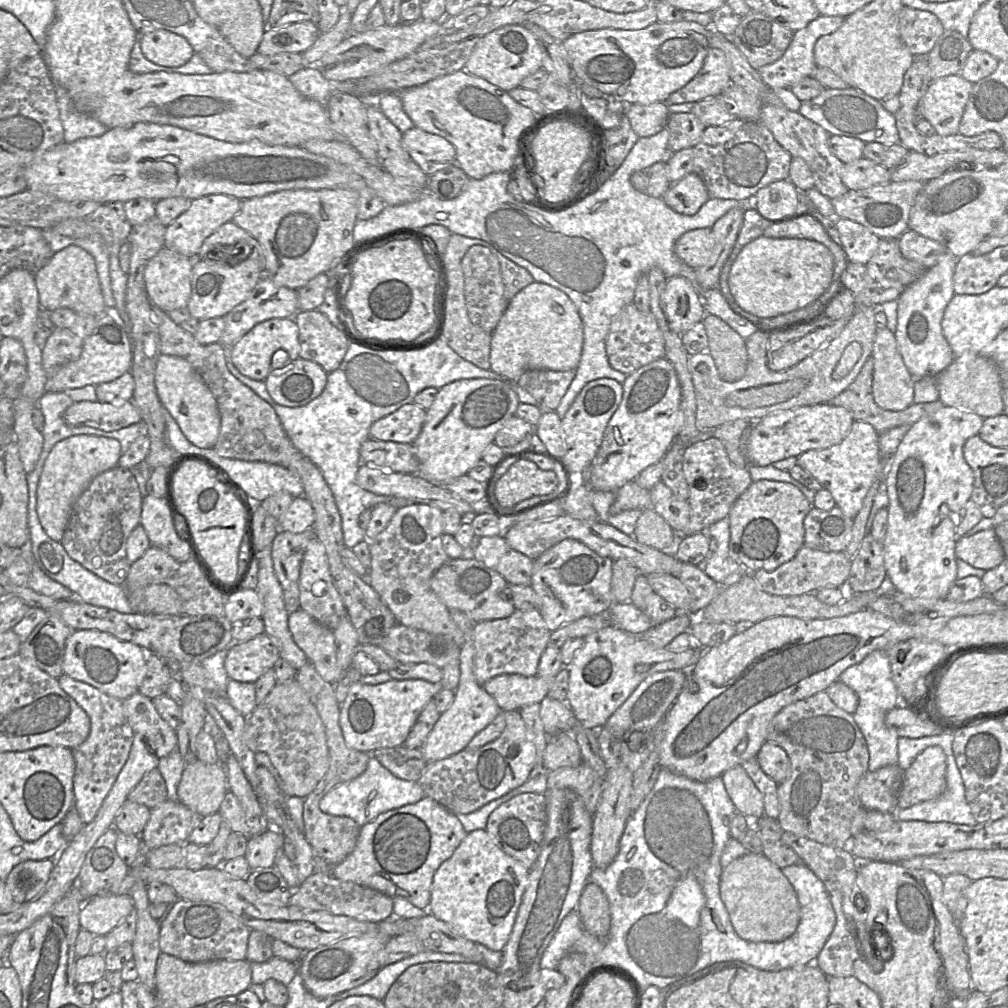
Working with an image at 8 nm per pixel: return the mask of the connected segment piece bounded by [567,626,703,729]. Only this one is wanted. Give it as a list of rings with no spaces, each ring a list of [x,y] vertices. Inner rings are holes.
[[[607,626],[584,638],[583,647],[567,668],[570,672],[567,704],[580,726],[602,728],[648,676],[668,670],[690,670],[703,650],[693,645],[681,651],[657,648],[637,635]]]

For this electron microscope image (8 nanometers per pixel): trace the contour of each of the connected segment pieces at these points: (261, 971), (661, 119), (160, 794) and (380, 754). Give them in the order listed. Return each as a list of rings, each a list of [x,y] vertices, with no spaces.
[[[273,956],[262,963],[251,963],[252,984],[249,989],[261,1002],[266,1000],[263,984],[268,979],[275,979],[287,986],[299,972],[299,964]]]
[[[666,102],[631,104],[626,105],[625,109],[625,115],[639,138],[650,137],[663,130],[667,126],[670,113],[671,107]]]
[[[158,768],[146,773],[127,798],[129,801],[147,806],[150,810],[166,799],[166,783]]]
[[[403,745],[380,748],[372,754],[392,774],[407,781],[418,782],[428,765],[421,749]]]

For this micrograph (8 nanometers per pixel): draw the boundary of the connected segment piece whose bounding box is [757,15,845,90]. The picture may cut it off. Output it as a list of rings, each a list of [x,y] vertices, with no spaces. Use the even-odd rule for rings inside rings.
[[[822,16],[806,27],[795,31],[793,39],[781,58],[759,68],[757,71],[771,89],[790,89],[807,76],[813,76],[818,68],[814,60],[814,46],[818,39],[836,31],[844,17]]]

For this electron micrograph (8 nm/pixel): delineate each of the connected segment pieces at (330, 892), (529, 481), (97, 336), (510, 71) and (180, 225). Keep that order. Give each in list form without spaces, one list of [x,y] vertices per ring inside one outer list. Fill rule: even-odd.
[[[314,872],[294,890],[289,905],[303,910],[349,916],[367,922],[382,922],[393,916],[393,897],[351,881],[338,880],[331,874],[318,872]]]
[[[529,458],[510,464],[487,491],[487,499],[499,510],[509,510],[517,502],[552,492],[558,483],[555,472],[539,468]]]
[[[101,315],[92,333],[83,341],[78,359],[63,364],[49,372],[45,392],[64,392],[67,389],[111,382],[129,372],[132,365],[132,341],[124,328],[111,316]]]
[[[505,25],[482,37],[472,50],[465,71],[483,78],[505,92],[520,87],[521,81],[542,69],[542,50],[523,25]]]
[[[212,194],[192,200],[190,207],[166,227],[164,247],[184,257],[196,259],[204,240],[220,226],[232,221],[241,204],[240,199],[225,194]]]

